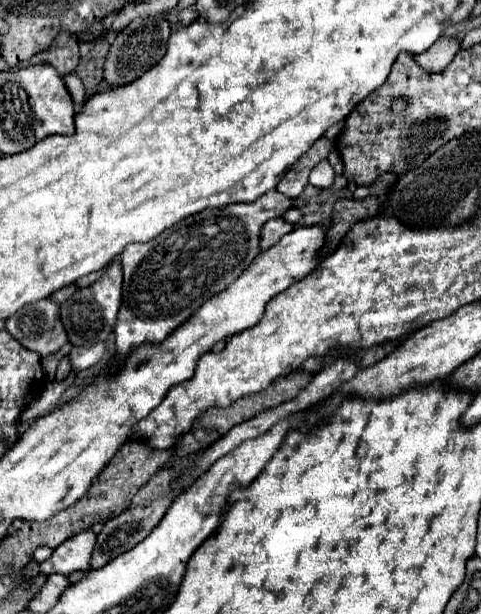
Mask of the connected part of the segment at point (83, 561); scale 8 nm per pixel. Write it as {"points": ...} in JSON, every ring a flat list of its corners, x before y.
{"points":[[83,531,69,541,61,543,53,555,41,563,43,573,63,573,63,575,73,575,77,571,87,573,91,567,91,555,97,543,97,535,93,531]]}

